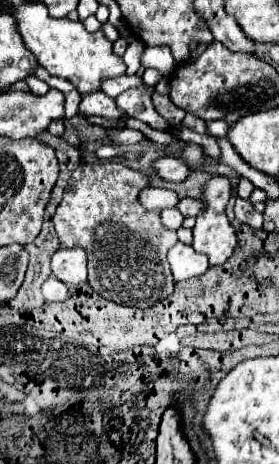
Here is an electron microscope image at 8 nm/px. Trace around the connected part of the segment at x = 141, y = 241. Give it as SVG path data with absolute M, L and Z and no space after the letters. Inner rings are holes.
M105 162L105 164L81 164L81 166L73 172L73 176L69 178L67 188L65 188L65 194L63 194L63 200L61 200L61 204L57 206L55 216L53 216L55 232L57 232L57 236L59 236L61 246L67 246L67 248L79 246L79 248L87 250L87 260L89 260L89 280L87 280L87 282L89 282L89 286L91 286L97 294L101 294L105 300L113 300L113 302L117 302L117 304L135 306L135 308L149 308L149 306L161 302L163 298L167 298L167 296L173 292L173 284L175 284L165 254L167 254L167 250L169 250L171 246L177 244L177 234L175 234L173 230L167 230L167 228L161 224L161 220L159 220L159 210L151 210L151 212L149 212L149 210L145 210L145 208L137 202L137 194L139 194L145 186L149 186L149 178L147 178L145 174L137 172L137 170L131 170L131 168L123 166L123 164L113 164L113 162Z

